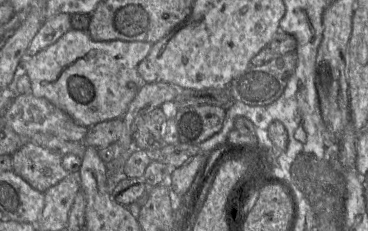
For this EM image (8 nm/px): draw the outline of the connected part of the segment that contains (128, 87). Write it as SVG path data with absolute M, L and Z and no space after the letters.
M72 28L52 45L31 57L26 57L20 64L20 71L25 71L30 79L31 94L37 98L47 99L78 124L90 128L99 122L123 118L129 104L146 84L139 75L137 67L147 58L151 48L150 42L96 41L87 31Z

